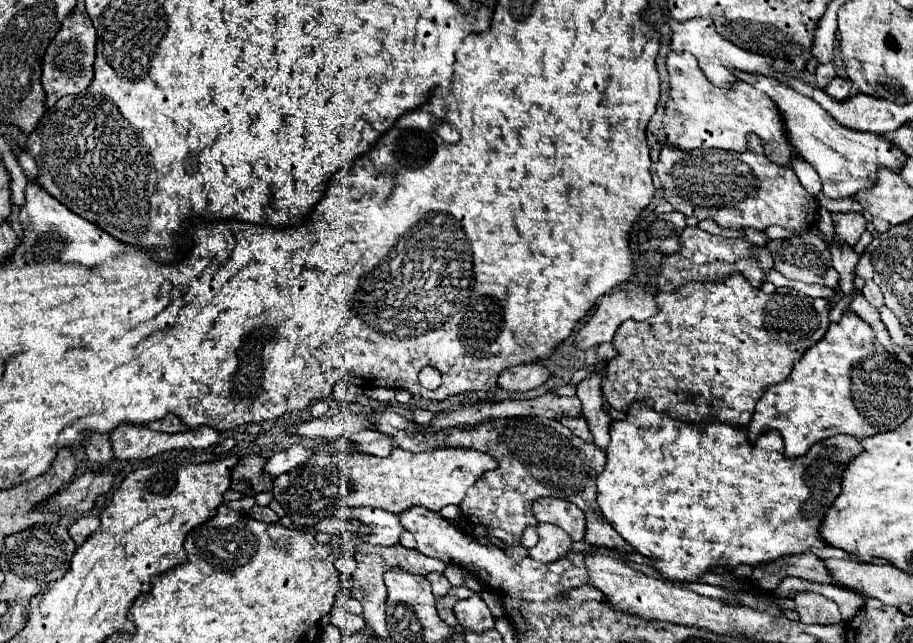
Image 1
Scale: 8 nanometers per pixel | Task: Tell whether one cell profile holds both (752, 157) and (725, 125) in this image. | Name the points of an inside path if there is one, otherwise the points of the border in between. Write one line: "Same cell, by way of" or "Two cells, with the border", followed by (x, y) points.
Two cells, with the border (694, 149), (718, 148), (743, 153), (747, 149), (747, 136), (749, 134), (756, 134), (761, 139), (764, 153), (770, 161), (781, 166), (791, 166)

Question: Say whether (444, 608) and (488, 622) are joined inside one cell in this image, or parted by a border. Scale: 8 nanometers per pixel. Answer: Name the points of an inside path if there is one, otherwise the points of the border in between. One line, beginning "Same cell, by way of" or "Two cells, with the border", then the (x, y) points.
Two cells, with the border (459, 624), (458, 618), (456, 617), (456, 615), (454, 615), (454, 605), (459, 600), (471, 596), (473, 592)

